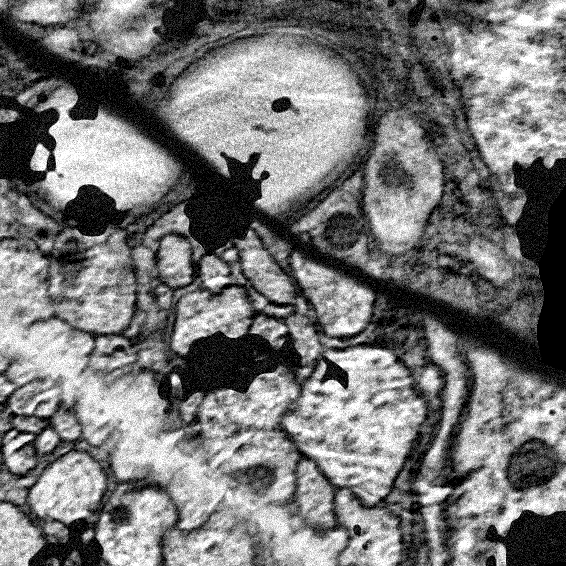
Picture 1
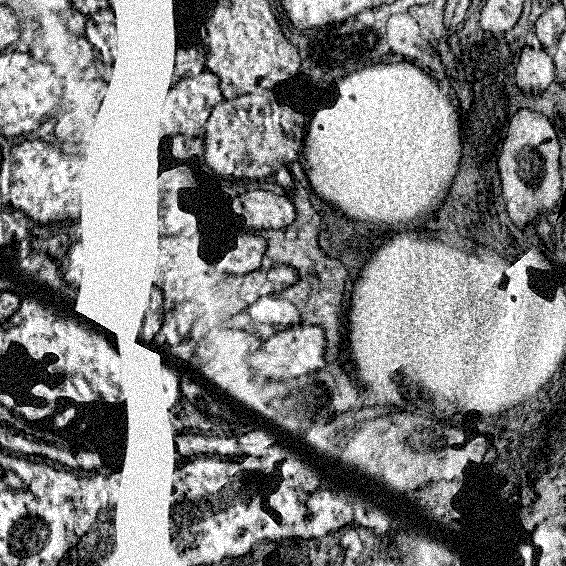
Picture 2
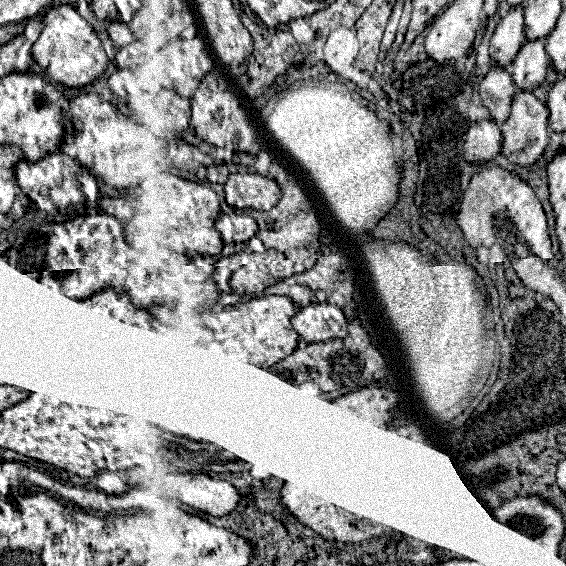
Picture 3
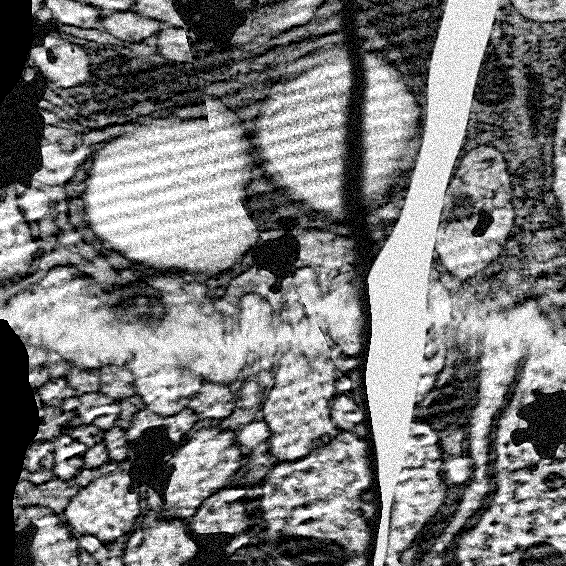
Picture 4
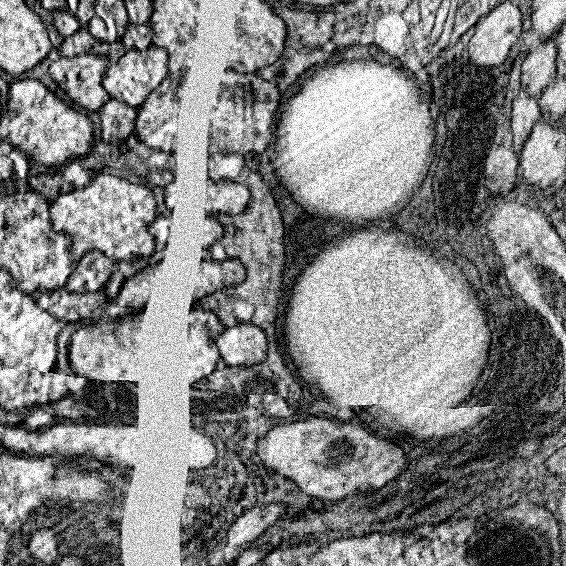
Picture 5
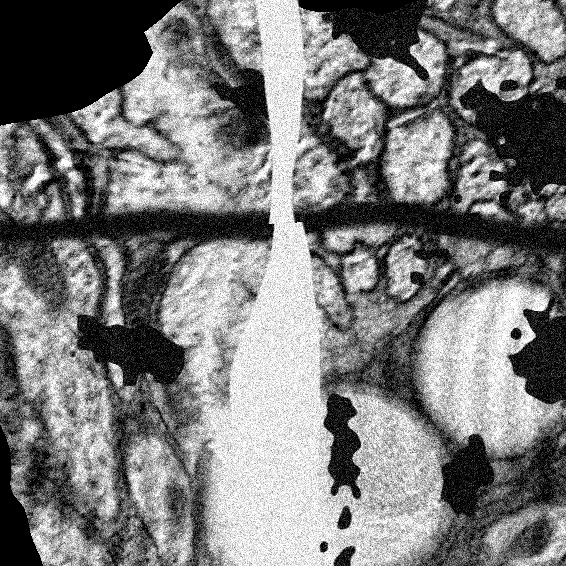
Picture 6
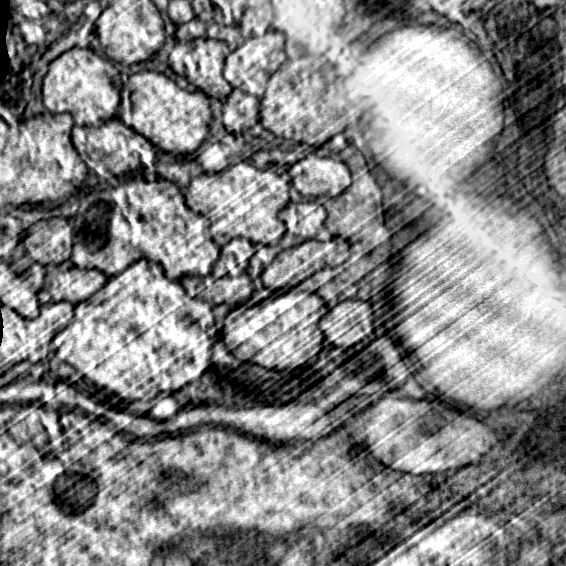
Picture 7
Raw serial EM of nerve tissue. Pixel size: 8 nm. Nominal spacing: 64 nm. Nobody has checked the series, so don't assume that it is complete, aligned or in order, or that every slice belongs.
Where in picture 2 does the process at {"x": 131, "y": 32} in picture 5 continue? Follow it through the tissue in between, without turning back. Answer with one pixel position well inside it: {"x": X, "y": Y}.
{"x": 189, "y": 63}

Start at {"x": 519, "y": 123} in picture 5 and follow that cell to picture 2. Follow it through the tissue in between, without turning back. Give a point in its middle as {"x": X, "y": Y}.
{"x": 549, "y": 28}

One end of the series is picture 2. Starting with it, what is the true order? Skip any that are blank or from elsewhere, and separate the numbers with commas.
2, 6, 7, 4, 3, 1, 5

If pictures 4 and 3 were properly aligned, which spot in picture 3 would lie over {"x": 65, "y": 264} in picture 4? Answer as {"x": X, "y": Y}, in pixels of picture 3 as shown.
{"x": 254, "y": 52}

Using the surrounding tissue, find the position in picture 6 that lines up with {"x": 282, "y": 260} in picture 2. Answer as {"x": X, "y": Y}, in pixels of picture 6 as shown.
{"x": 358, "y": 311}

